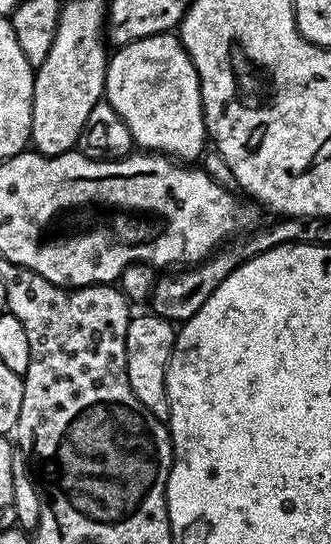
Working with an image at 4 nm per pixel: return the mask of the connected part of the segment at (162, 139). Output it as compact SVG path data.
M177 33L153 34L147 38L129 42L126 46L117 47L109 55L106 64L104 101L112 104L120 120L128 124L128 132L132 132L132 140L139 151L164 154L168 158L190 164L193 163L193 158L194 161L201 159L207 149L208 135L202 107L200 80Z

